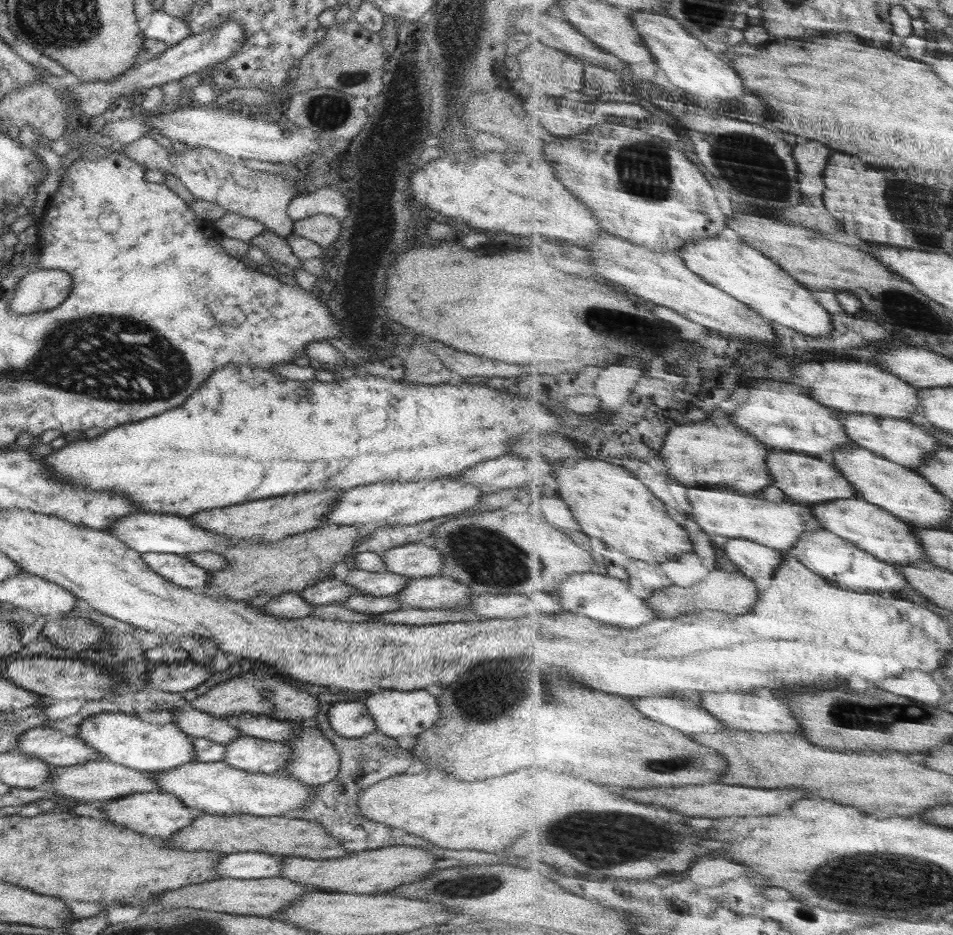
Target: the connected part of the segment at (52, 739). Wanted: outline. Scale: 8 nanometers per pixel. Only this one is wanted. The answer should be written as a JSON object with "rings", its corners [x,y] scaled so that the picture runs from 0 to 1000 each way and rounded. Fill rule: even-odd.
{"rings":[[[50,776],[36,778],[24,783],[18,795],[23,806],[45,813],[57,820],[70,820],[107,812],[102,802],[90,797],[80,785],[70,787]]]}

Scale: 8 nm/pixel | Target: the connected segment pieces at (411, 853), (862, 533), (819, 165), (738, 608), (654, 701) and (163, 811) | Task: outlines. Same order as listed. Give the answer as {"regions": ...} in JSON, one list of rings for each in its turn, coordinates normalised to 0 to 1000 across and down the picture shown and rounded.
{"regions":[[[[418,903],[395,909],[373,910],[352,919],[298,917],[292,937],[306,943],[315,943],[325,953],[392,956],[403,955],[409,953],[410,950],[442,940],[453,930],[455,930],[453,913],[441,907]]],[[[905,533],[881,534],[850,540],[854,542],[860,559],[865,560],[864,565],[898,581],[921,597],[946,605],[960,604],[965,600],[977,601],[973,585],[964,574],[961,560],[953,559],[951,555],[944,554],[943,551],[925,541],[919,541]]],[[[843,150],[834,158],[834,168],[838,173],[842,186],[857,188],[864,187],[875,165],[873,158],[869,158],[863,152]]],[[[753,609],[746,611],[737,622],[723,628],[707,625],[695,631],[686,631],[678,645],[697,662],[711,661],[726,655],[739,655],[739,652],[753,652],[766,659],[779,659],[792,650],[793,646],[799,643],[800,635],[795,625],[776,610],[766,613],[760,609]]],[[[672,747],[672,759],[676,759],[680,768],[688,768],[690,772],[697,772],[718,783],[749,784],[764,780],[757,768],[749,766],[744,759],[735,757],[735,753],[716,747]]],[[[170,846],[134,848],[132,851],[116,855],[113,860],[107,858],[106,865],[111,870],[110,875],[120,881],[132,883],[136,888],[165,896],[167,899],[174,898],[179,892],[197,883],[204,875],[201,864],[191,860],[182,849]]]]}

